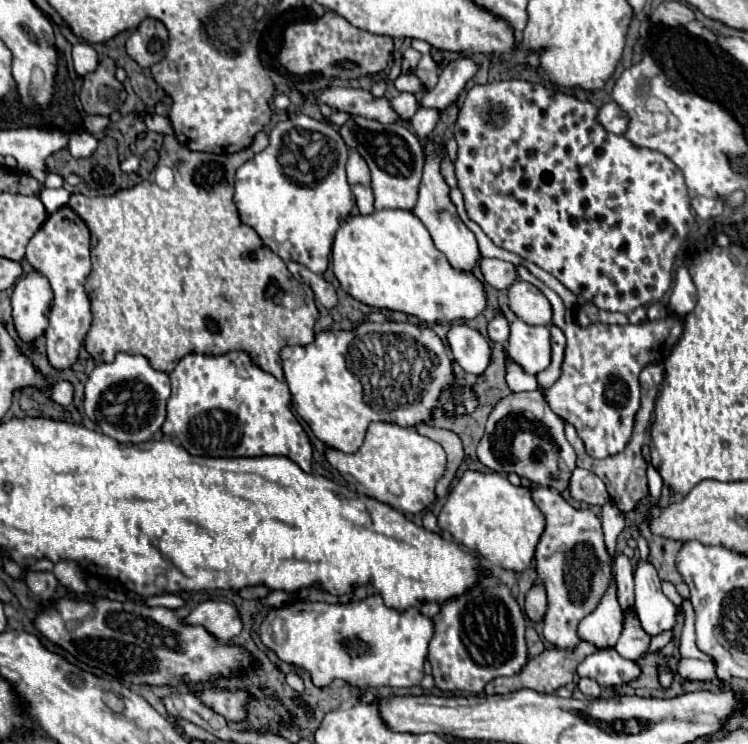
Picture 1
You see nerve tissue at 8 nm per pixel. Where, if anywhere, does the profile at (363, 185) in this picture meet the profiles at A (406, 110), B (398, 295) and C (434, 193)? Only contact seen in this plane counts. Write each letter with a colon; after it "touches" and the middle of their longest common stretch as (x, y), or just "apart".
A: apart
B: touches (367, 214)
C: apart

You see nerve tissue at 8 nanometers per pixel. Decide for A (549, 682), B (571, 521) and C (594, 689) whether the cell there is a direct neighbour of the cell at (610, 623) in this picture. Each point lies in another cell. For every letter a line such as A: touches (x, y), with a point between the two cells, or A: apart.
A: touches (590, 643)
B: touches (592, 612)
C: apart

